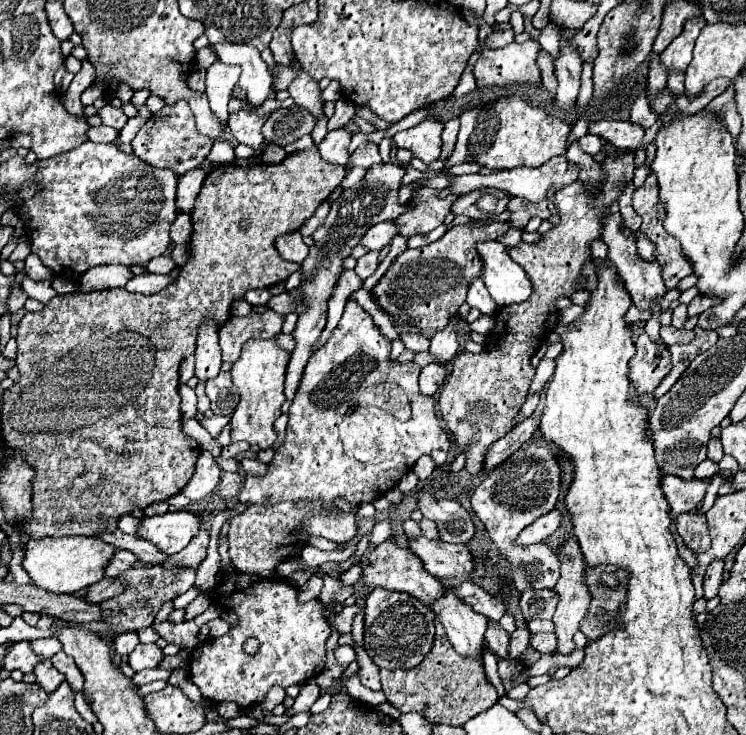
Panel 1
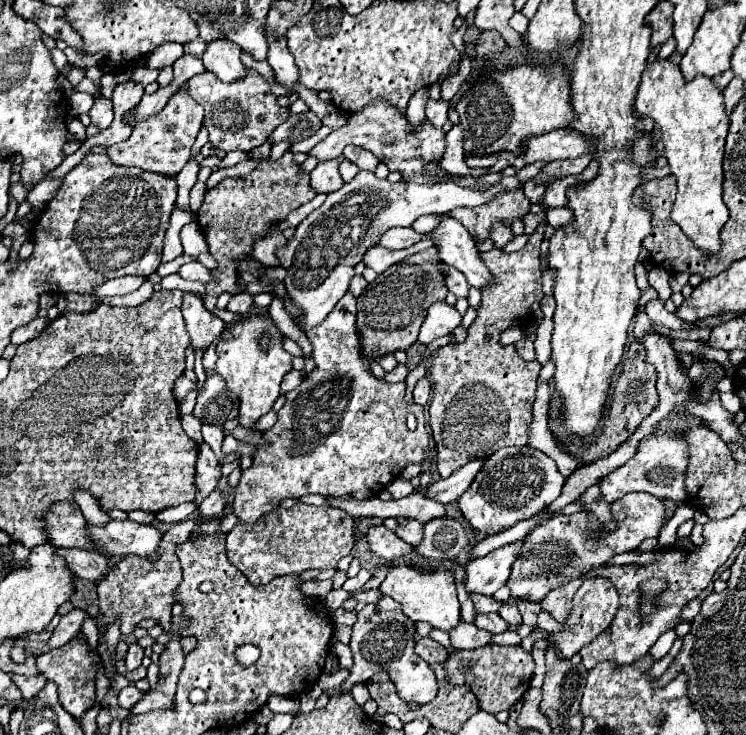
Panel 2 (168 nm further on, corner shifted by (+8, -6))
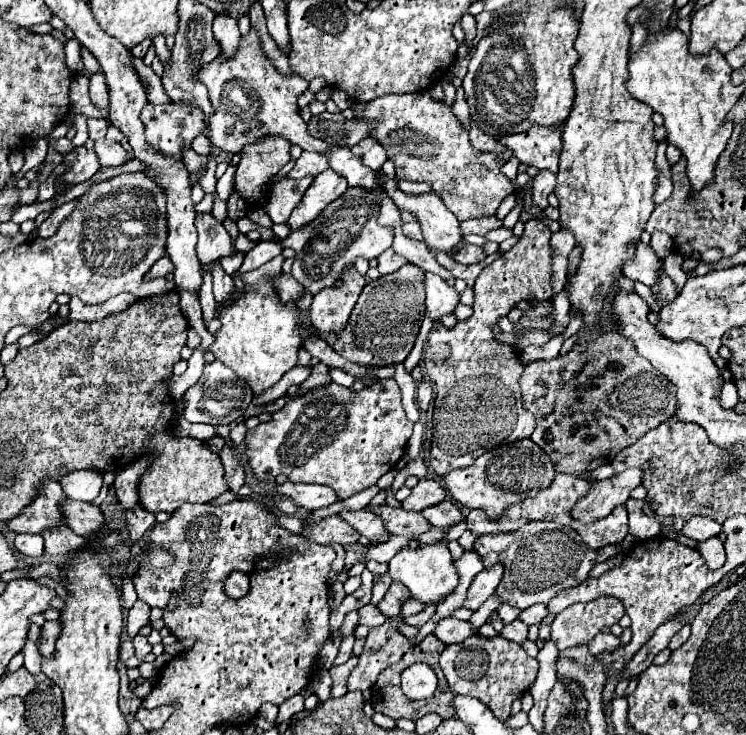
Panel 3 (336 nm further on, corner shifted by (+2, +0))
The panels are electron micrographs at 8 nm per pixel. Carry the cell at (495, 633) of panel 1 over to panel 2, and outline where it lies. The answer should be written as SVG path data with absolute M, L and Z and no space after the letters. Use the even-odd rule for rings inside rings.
M460 622L450 632L450 644L454 650L474 650L490 644L490 638L492 634L488 630L480 630L474 624L466 624L466 622Z

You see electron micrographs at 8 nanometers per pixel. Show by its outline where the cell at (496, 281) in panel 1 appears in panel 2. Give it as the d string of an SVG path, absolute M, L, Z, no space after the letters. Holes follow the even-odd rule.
M442 216L440 224L432 230L432 242L438 248L440 260L460 270L470 286L482 290L492 284L492 274L488 274L488 268L480 260L474 238L458 220L452 216Z

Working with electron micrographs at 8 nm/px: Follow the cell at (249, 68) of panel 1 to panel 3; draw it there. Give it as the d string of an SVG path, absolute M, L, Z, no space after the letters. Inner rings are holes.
M218 14L214 18L214 40L220 44L220 54L224 58L232 58L240 46L238 22L226 14Z

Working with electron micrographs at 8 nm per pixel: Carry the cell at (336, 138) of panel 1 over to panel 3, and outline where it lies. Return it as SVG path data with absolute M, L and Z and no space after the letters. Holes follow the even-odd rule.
M330 168L324 170L322 174L318 174L314 178L314 182L310 184L310 188L306 190L306 194L304 194L302 202L298 204L298 208L288 218L288 224L292 226L292 230L300 228L300 226L304 226L308 222L312 222L346 188L348 188L346 178L334 174Z

